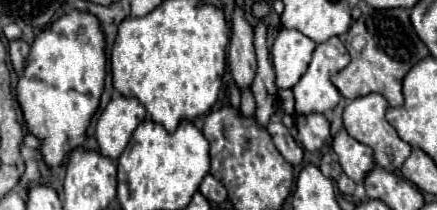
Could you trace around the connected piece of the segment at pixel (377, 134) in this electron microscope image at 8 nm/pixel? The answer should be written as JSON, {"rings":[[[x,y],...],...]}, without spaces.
{"rings":[[[368,94],[368,96],[362,96],[362,98],[356,98],[356,100],[352,100],[346,108],[344,108],[344,128],[346,128],[346,132],[352,136],[352,138],[356,138],[358,142],[362,142],[362,144],[366,144],[366,146],[370,146],[372,150],[374,150],[374,162],[378,164],[378,166],[382,166],[384,170],[388,170],[388,172],[398,172],[400,170],[400,166],[404,164],[404,160],[408,158],[408,154],[410,154],[410,144],[408,142],[404,142],[400,136],[398,136],[398,132],[386,122],[386,118],[384,118],[384,112],[386,112],[386,108],[388,108],[388,102],[386,102],[386,98],[384,96],[380,96],[380,94]]]}

